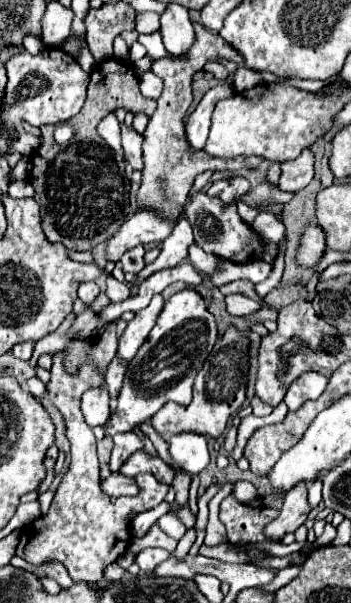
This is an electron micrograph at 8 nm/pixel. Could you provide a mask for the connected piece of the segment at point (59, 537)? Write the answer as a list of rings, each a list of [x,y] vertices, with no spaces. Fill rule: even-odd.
[[[53,356],[51,368],[51,382],[47,384],[49,400],[59,408],[67,424],[67,438],[71,444],[71,464],[67,474],[63,476],[57,494],[49,512],[43,518],[23,526],[17,546],[17,556],[33,566],[61,562],[73,582],[85,584],[99,584],[103,580],[103,570],[119,556],[125,554],[129,546],[129,516],[151,510],[159,502],[165,500],[169,486],[157,482],[151,474],[140,474],[135,481],[141,487],[139,495],[129,497],[120,496],[113,503],[107,494],[103,494],[99,486],[99,462],[95,450],[95,436],[91,428],[85,424],[83,414],[79,410],[79,398],[87,388],[101,386],[103,374],[99,374],[93,366],[83,364],[79,374],[71,376],[63,370],[63,356]]]

